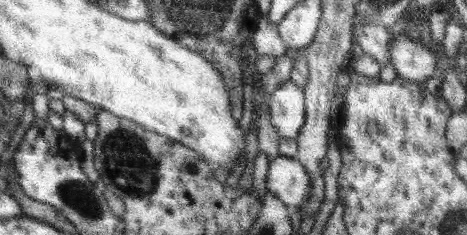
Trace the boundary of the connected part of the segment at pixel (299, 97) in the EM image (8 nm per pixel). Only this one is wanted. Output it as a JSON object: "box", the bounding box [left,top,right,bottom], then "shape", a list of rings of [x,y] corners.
{"box":[268,81,307,139],"shape":[[[292,81],[281,84],[268,96],[270,121],[280,138],[295,139],[307,120],[304,91]]]}

